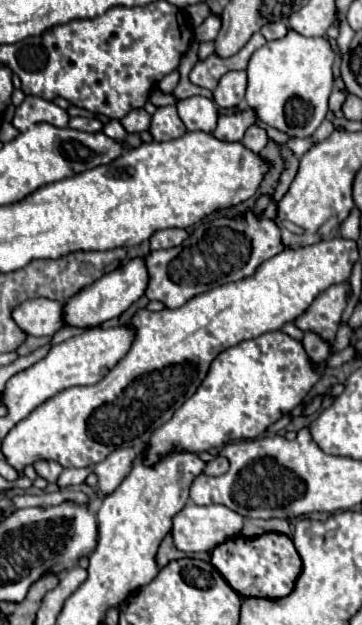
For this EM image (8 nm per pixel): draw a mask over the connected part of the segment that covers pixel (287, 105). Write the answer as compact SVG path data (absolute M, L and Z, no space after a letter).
M294 29L282 39L268 41L260 47L248 63L248 89L246 103L252 107L260 121L294 137L312 135L328 113L328 97L332 93L334 77L334 49L328 37L304 37Z

